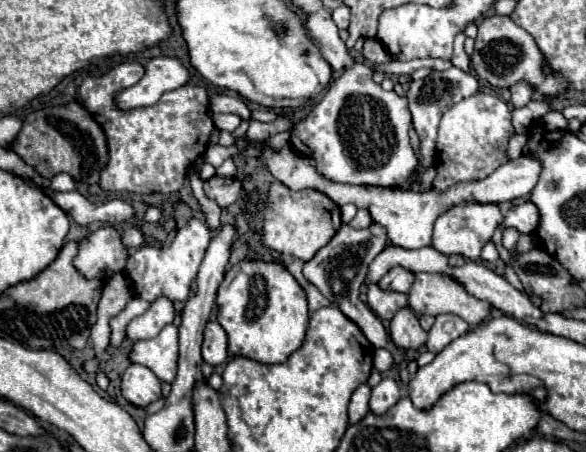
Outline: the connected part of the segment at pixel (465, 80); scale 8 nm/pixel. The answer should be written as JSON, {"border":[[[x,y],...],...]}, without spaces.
{"border":[[[448,68],[444,72],[434,72],[424,80],[412,80],[410,82],[410,90],[408,90],[408,102],[410,102],[410,112],[412,112],[412,120],[414,120],[414,128],[420,136],[420,150],[424,156],[424,170],[430,168],[432,164],[432,156],[436,152],[436,132],[438,132],[438,122],[442,118],[442,114],[456,102],[460,102],[462,98],[468,98],[476,94],[476,76],[462,72],[460,68]]]}

